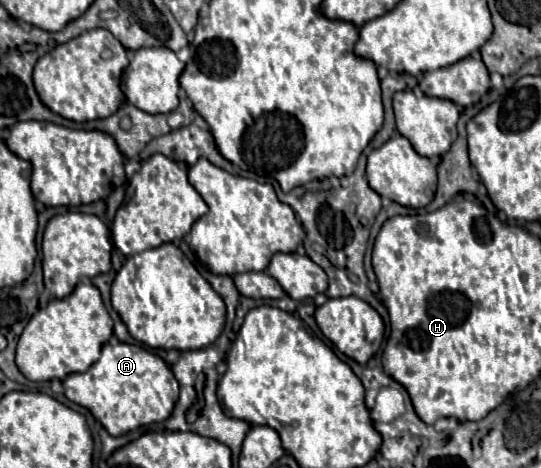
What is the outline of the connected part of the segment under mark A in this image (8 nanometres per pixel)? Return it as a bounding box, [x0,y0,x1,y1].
[64,343,178,437]

